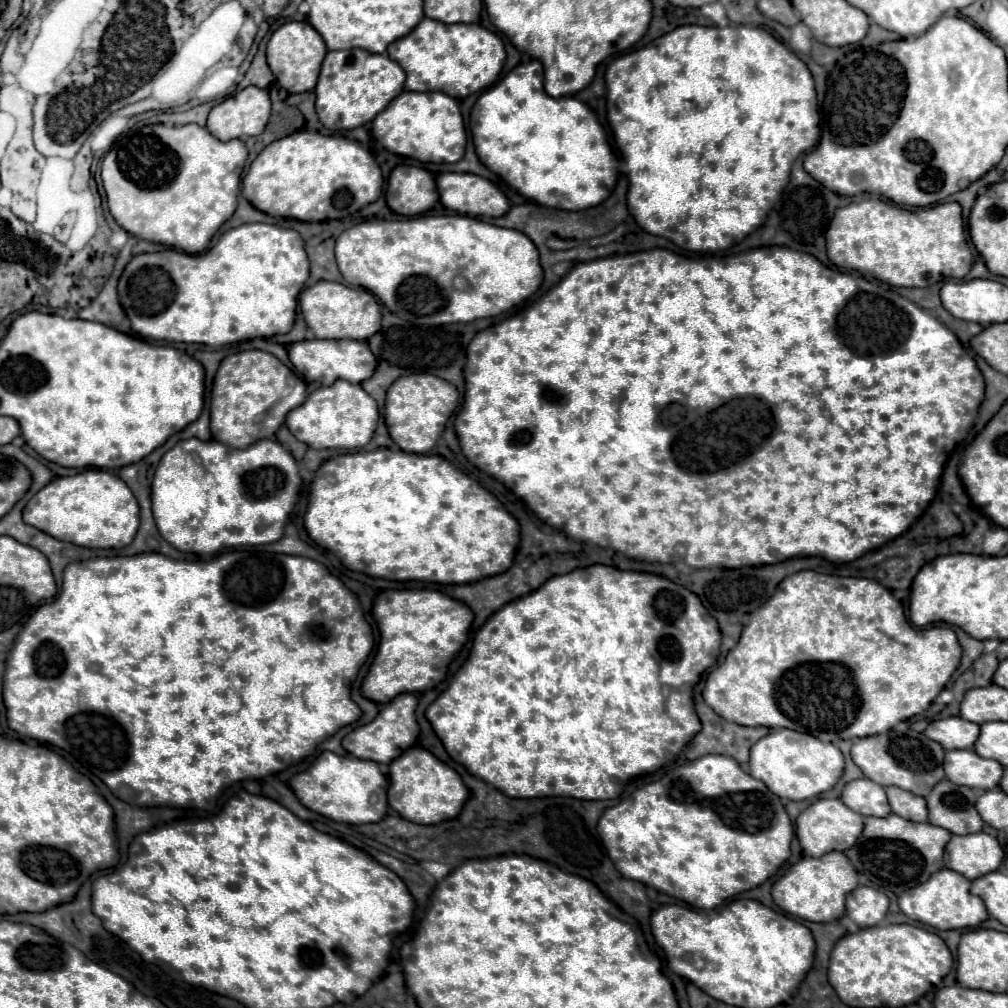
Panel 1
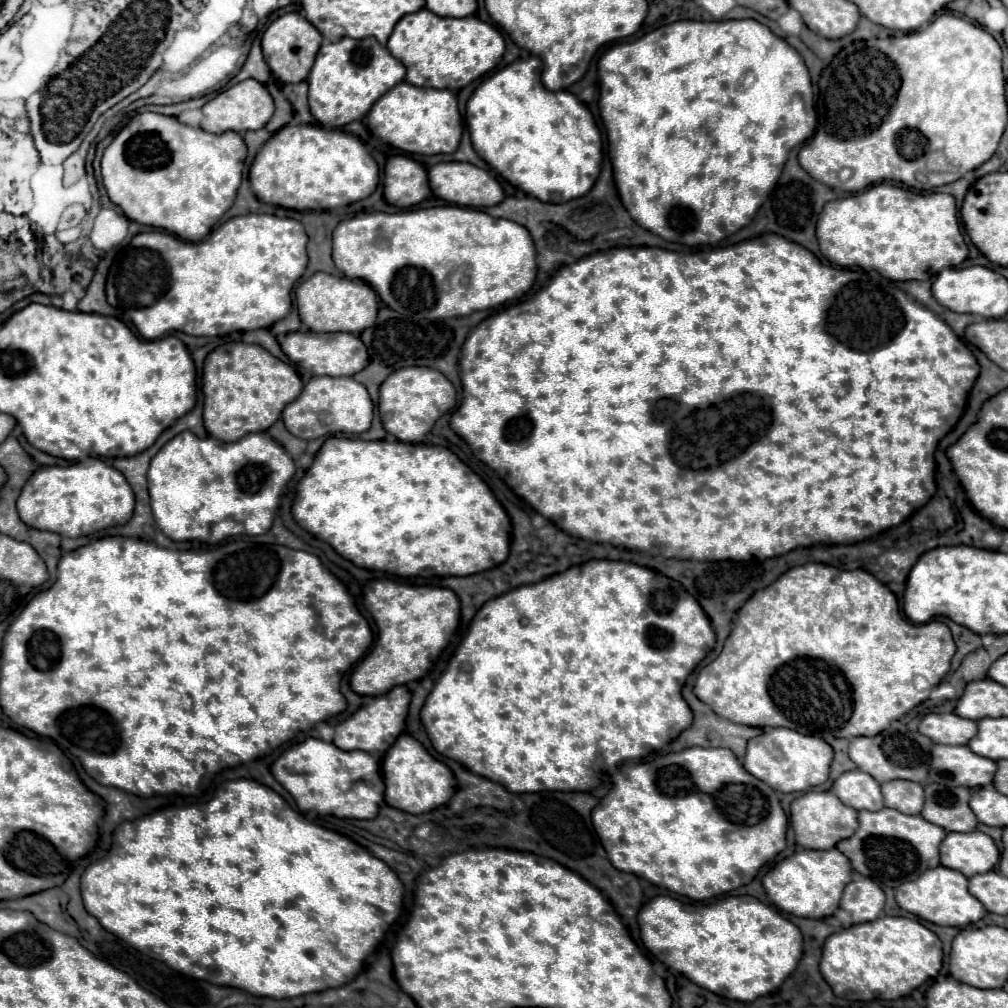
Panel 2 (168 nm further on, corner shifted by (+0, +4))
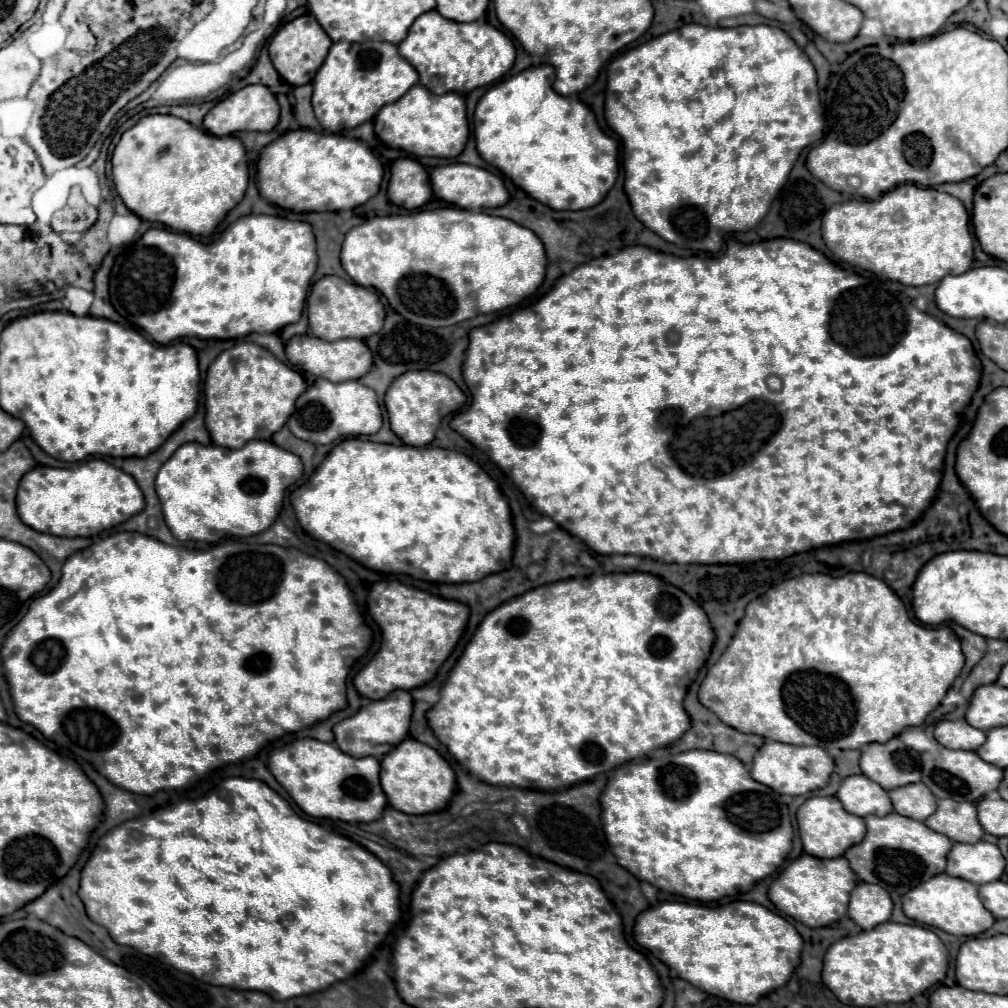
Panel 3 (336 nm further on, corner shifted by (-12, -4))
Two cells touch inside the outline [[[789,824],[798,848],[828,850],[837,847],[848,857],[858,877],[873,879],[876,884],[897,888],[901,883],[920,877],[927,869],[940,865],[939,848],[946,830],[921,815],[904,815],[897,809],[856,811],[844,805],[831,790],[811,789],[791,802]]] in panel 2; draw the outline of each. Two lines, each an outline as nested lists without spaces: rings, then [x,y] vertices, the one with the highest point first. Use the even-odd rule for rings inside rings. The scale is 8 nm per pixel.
[[[811,789],[791,802],[789,824],[795,833],[798,848],[828,850],[836,847],[839,841],[852,837],[859,826],[858,812],[844,805],[831,790],[826,792]]]
[[[884,807],[880,811],[859,811],[859,826],[852,837],[836,844],[848,857],[858,877],[873,879],[876,884],[897,888],[901,883],[920,877],[927,869],[940,865],[939,848],[946,830],[921,815],[904,815],[897,809]]]

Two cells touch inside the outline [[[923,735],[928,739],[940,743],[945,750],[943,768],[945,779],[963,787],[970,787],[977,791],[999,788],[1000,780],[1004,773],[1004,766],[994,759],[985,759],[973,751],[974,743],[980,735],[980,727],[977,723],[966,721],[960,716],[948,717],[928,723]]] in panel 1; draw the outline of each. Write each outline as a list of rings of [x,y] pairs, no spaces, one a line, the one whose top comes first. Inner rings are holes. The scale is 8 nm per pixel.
[[[960,716],[948,717],[928,723],[923,735],[940,743],[945,751],[973,749],[980,735],[977,723],[966,721]]]
[[[973,749],[945,751],[945,779],[977,791],[999,788],[1004,766],[994,759],[980,757]]]

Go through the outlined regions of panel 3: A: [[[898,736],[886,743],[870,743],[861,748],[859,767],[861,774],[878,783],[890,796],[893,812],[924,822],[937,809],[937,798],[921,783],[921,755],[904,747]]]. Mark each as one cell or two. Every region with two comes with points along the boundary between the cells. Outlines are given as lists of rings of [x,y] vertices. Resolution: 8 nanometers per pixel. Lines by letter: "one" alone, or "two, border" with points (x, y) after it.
A: two, border (920, 782), (909, 782), (886, 791)

